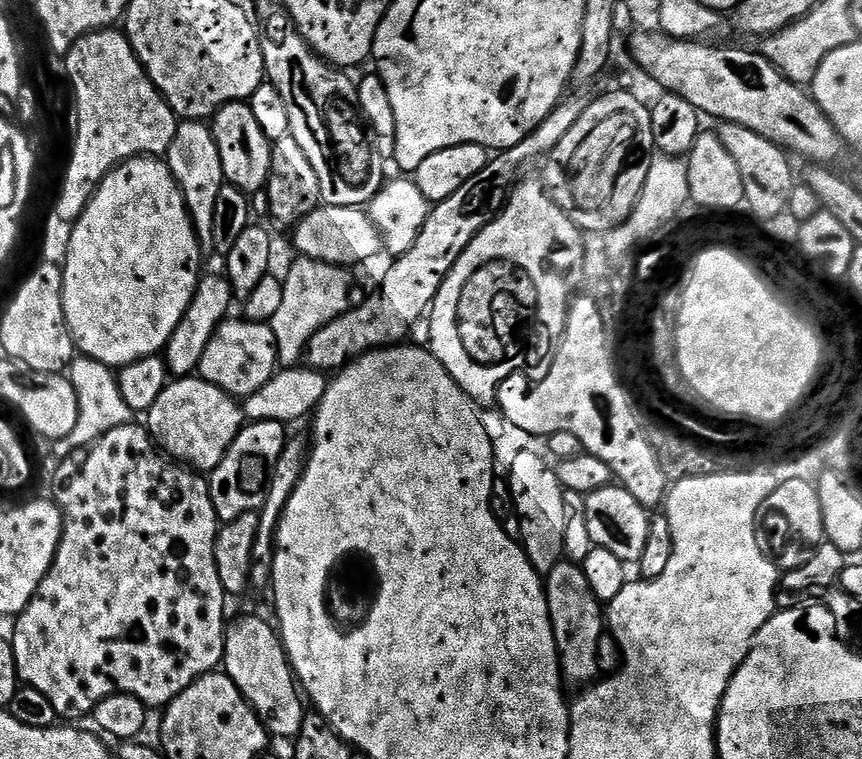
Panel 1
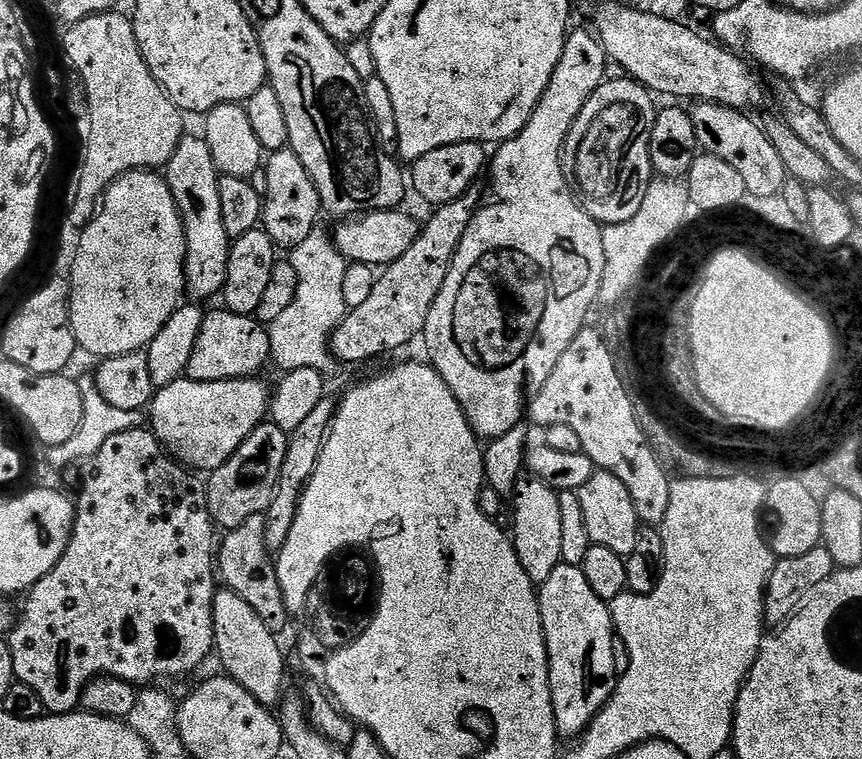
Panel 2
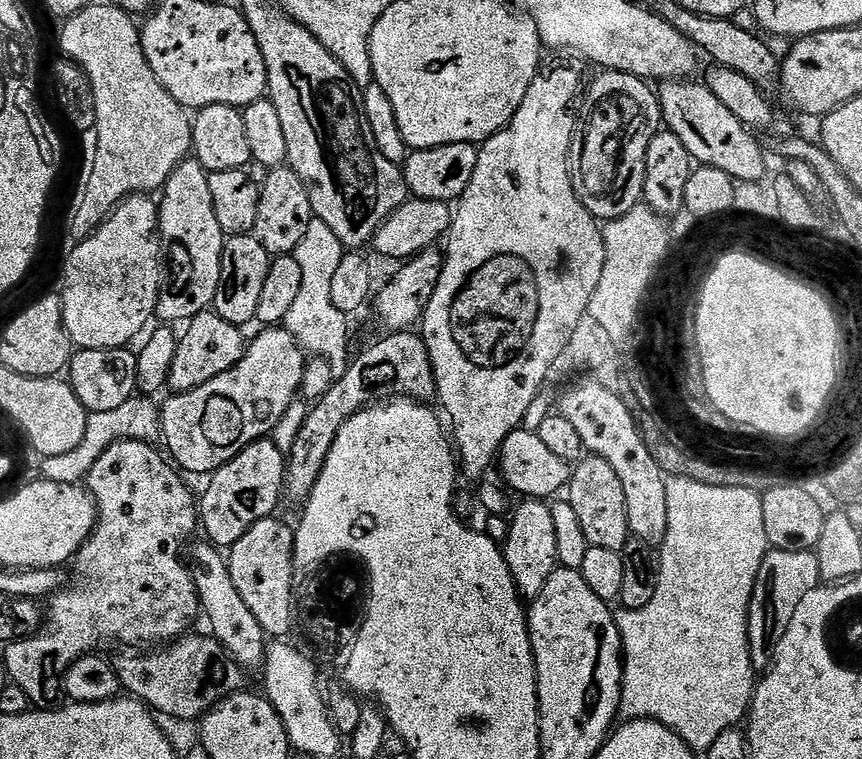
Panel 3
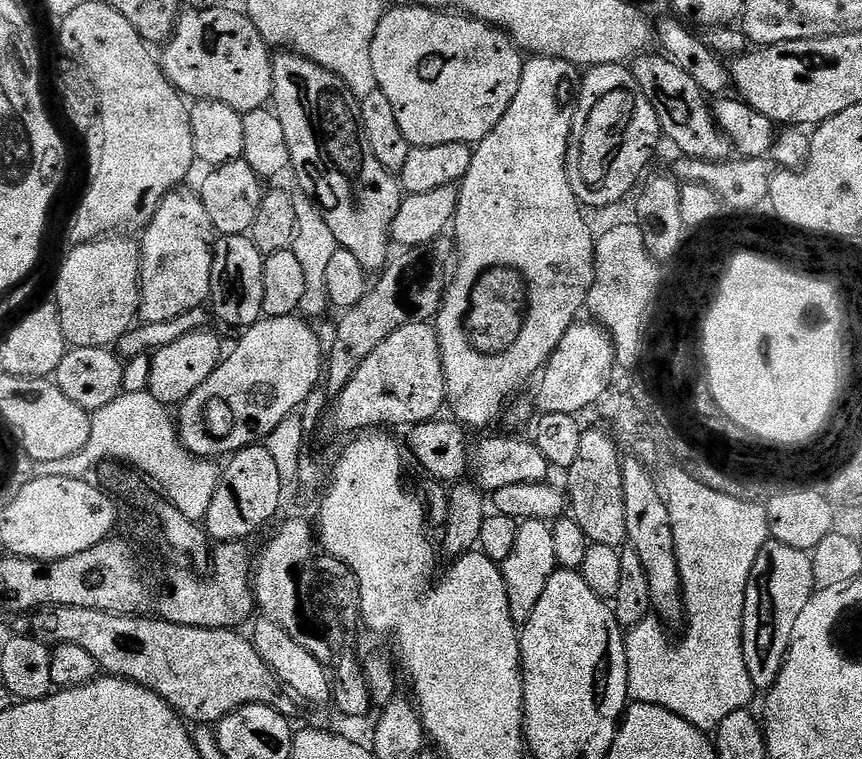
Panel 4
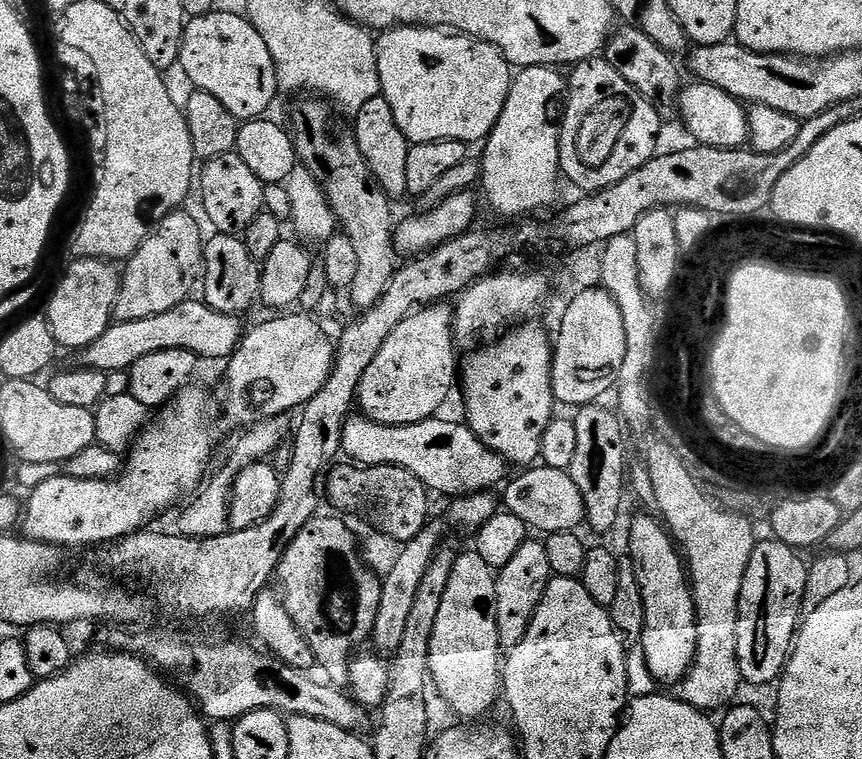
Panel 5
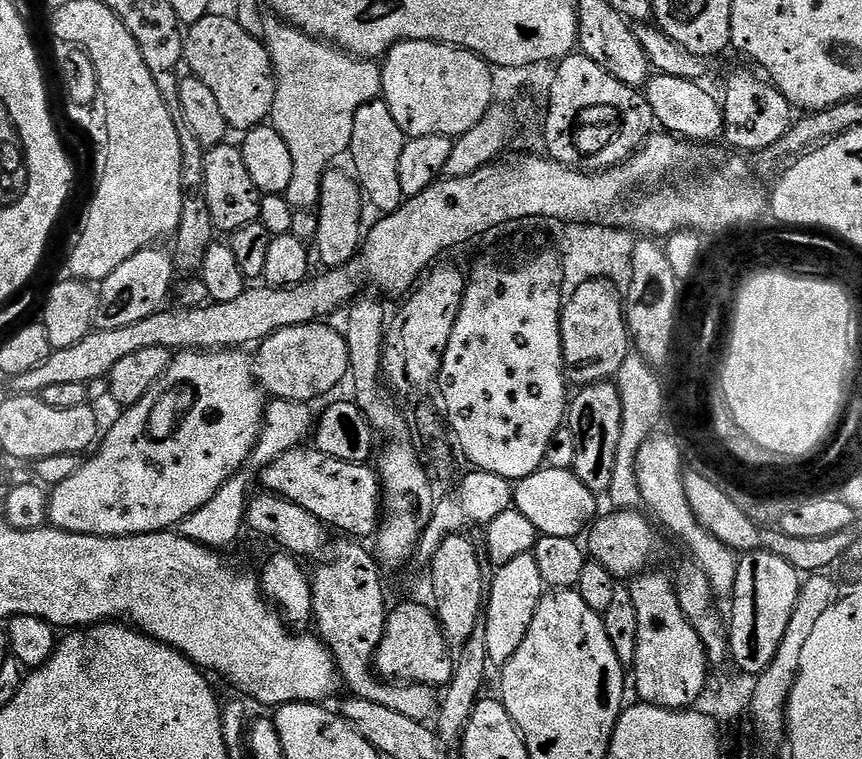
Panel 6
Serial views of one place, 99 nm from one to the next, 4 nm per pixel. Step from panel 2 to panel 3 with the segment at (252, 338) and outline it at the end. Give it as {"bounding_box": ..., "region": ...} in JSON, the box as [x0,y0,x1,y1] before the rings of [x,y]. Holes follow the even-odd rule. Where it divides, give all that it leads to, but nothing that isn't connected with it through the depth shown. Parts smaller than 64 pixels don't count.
{"bounding_box":[167,310,246,393],"region":[[[214,310],[198,314],[187,325],[188,328],[177,339],[177,349],[174,352],[174,360],[170,365],[167,387],[173,393],[193,392],[198,386],[206,386],[210,378],[218,378],[218,374],[226,374],[242,357],[246,347],[246,336],[239,327],[226,318],[222,318]]]}

